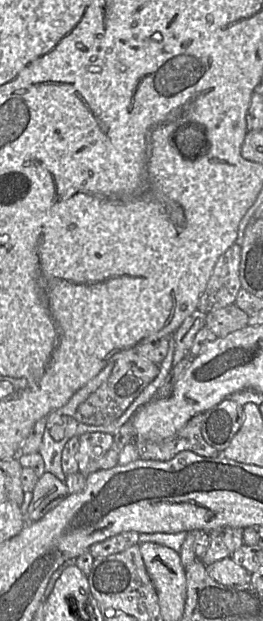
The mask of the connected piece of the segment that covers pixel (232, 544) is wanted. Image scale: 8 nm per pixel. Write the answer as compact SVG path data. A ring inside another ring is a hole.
M221 527L209 532L210 543L205 554L199 558L208 566L231 555L243 545L242 528Z

